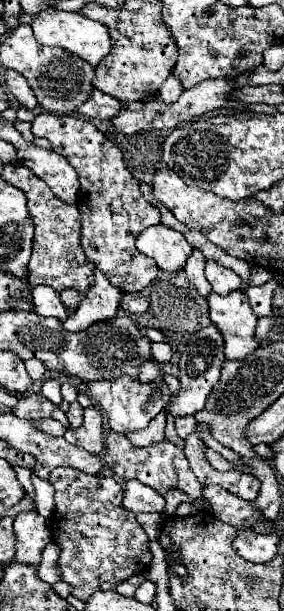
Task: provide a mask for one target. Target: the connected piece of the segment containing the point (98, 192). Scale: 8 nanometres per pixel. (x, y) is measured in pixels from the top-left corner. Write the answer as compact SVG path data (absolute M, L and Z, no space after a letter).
M40 113L32 121L34 137L50 141L52 149L64 155L80 177L78 209L82 215L80 245L88 263L100 269L106 279L122 293L138 293L156 279L156 263L136 249L136 237L150 225L158 225L162 215L138 191L138 181L122 161L120 149L104 137L92 123L72 115Z

